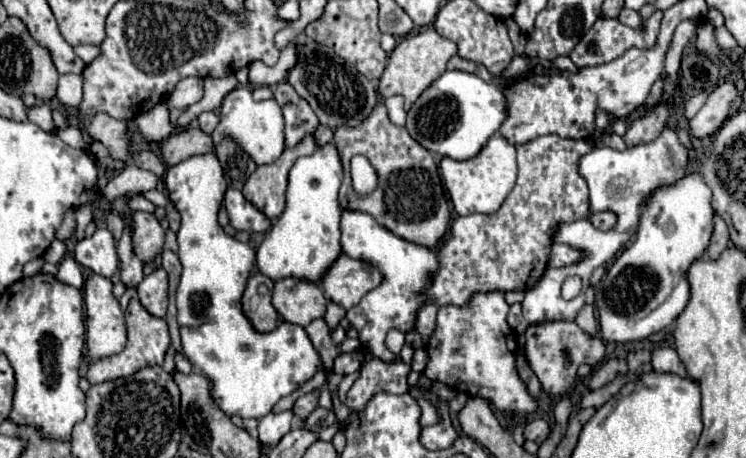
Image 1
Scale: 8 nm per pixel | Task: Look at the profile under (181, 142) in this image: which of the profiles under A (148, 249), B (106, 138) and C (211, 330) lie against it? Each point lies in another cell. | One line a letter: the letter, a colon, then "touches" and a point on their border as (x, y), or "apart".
A: apart
B: apart
C: touches (190, 156)

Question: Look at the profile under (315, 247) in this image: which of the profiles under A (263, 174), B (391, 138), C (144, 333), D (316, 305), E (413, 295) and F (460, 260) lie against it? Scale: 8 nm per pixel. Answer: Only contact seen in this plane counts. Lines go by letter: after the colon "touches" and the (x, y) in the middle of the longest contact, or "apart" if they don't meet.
A: touches (288, 179)
B: touches (342, 174)
C: apart
D: touches (299, 277)
E: touches (339, 231)
F: apart

